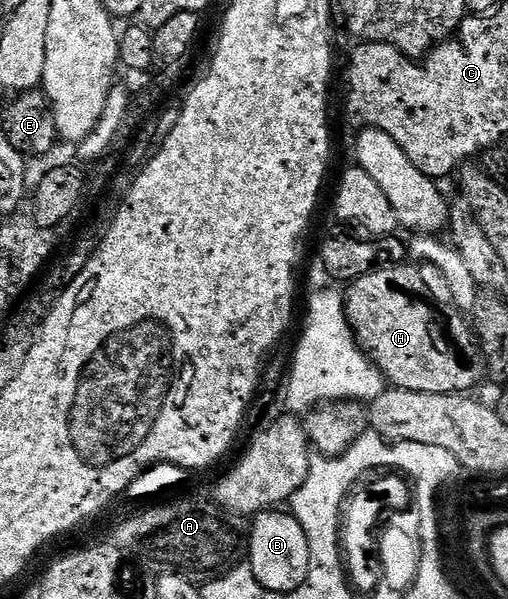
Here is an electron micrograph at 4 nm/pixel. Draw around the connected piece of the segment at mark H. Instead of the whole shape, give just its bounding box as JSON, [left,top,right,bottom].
[344,261,486,395]

